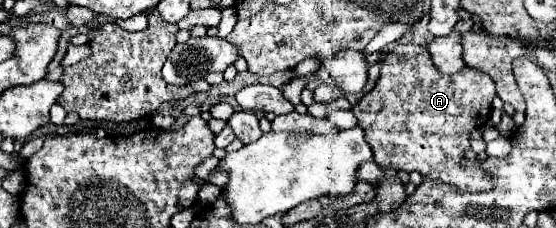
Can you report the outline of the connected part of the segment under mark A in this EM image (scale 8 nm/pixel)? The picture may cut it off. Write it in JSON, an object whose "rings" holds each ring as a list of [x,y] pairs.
{"rings":[[[408,43],[396,45],[384,57],[378,83],[352,107],[352,113],[364,129],[380,167],[418,171],[460,191],[480,193],[492,191],[494,179],[480,169],[462,169],[460,159],[470,149],[470,133],[488,121],[494,97],[496,87],[484,71],[464,67],[456,75],[440,75],[428,47]]]}

